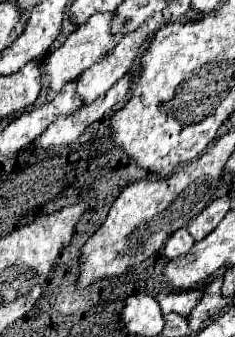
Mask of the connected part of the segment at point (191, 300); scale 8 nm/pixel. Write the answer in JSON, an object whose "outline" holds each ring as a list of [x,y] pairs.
{"outline":[[[189,289],[189,291],[171,291],[171,293],[159,293],[155,299],[161,305],[163,315],[169,313],[179,313],[179,315],[189,315],[197,301],[201,299],[203,291],[201,289]]]}

